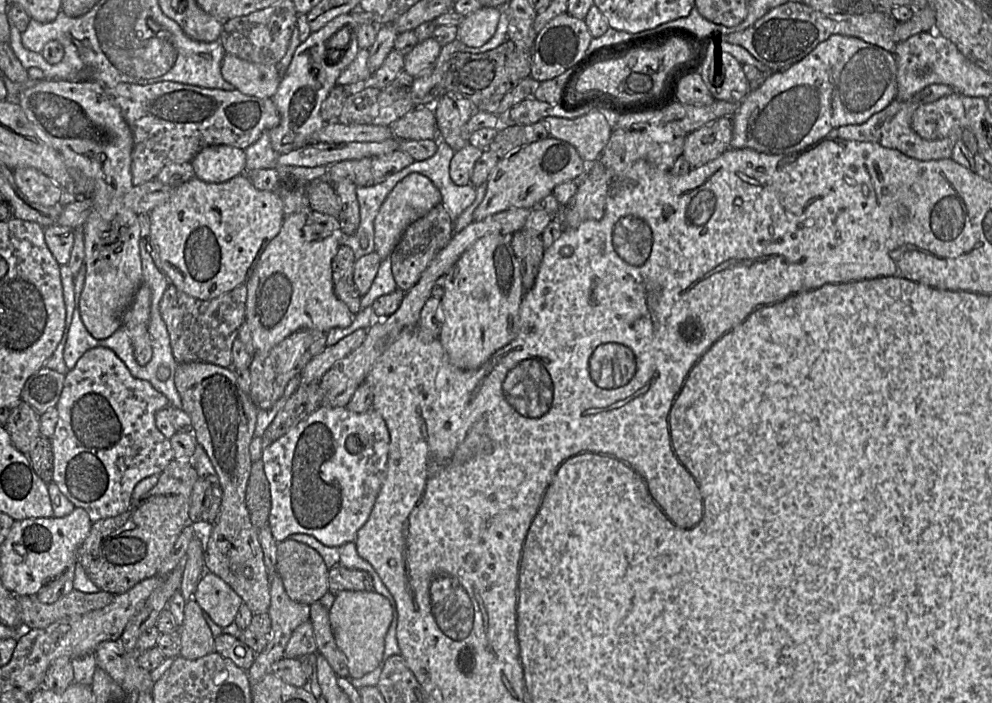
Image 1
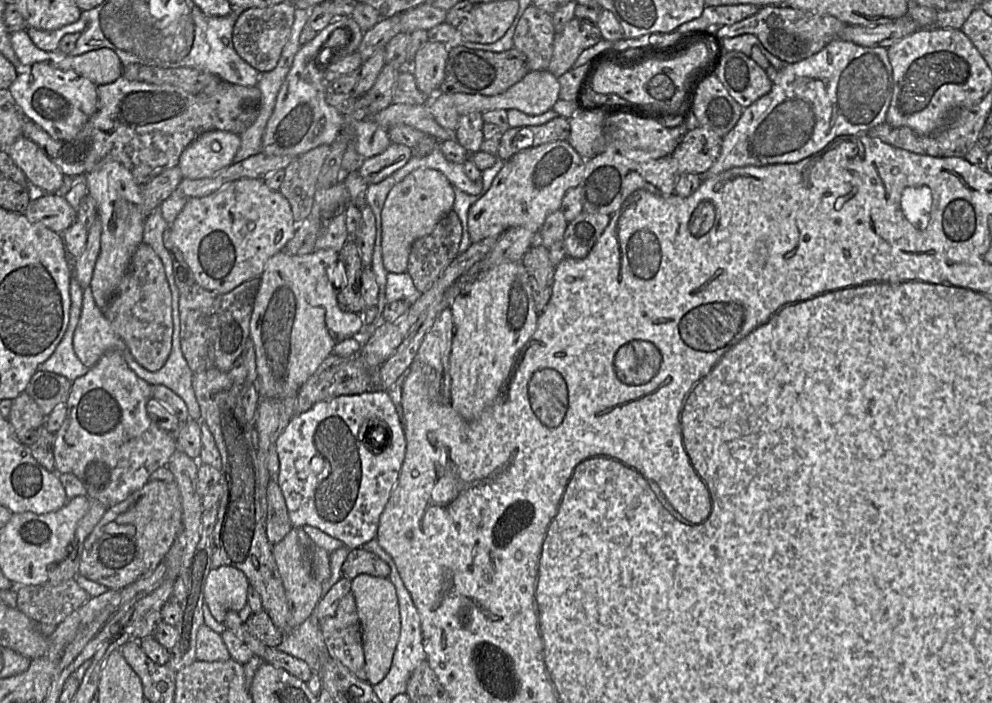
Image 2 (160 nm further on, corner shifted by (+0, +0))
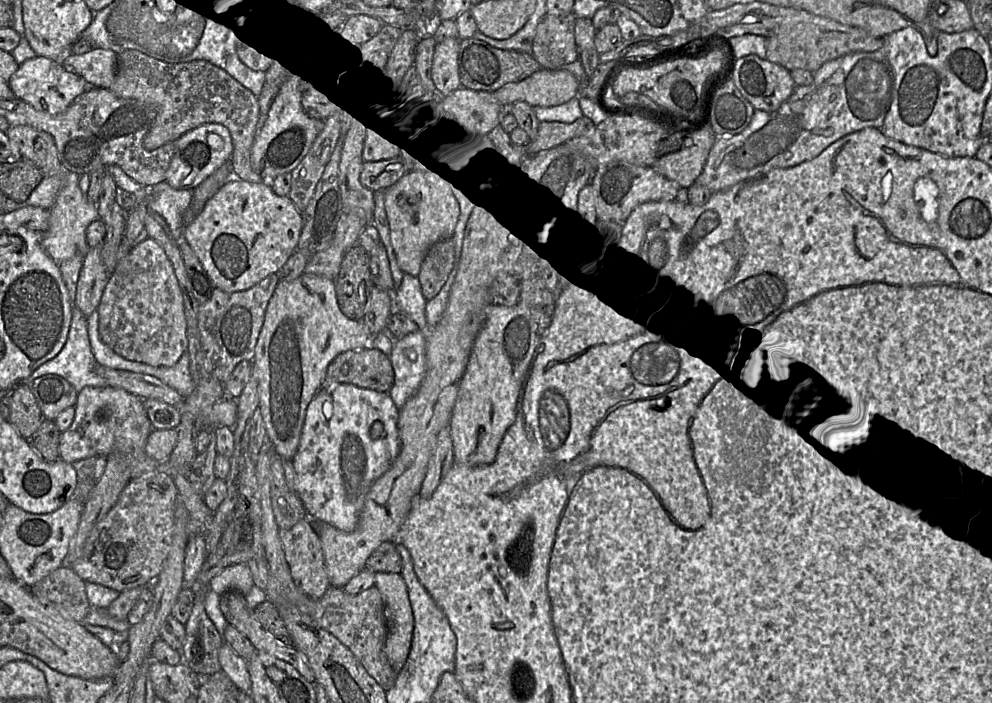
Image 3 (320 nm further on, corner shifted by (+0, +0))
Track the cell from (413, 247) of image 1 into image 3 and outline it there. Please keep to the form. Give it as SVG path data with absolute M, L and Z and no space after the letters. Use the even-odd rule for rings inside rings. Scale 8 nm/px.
M453 235L439 240L430 247L417 275L427 301L439 293L455 265Z

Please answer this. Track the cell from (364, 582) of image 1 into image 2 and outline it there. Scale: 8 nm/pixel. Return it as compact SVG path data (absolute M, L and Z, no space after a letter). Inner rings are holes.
M361 547L350 550L342 565L342 578L349 580L362 574L388 578L389 573L390 566L385 561Z

